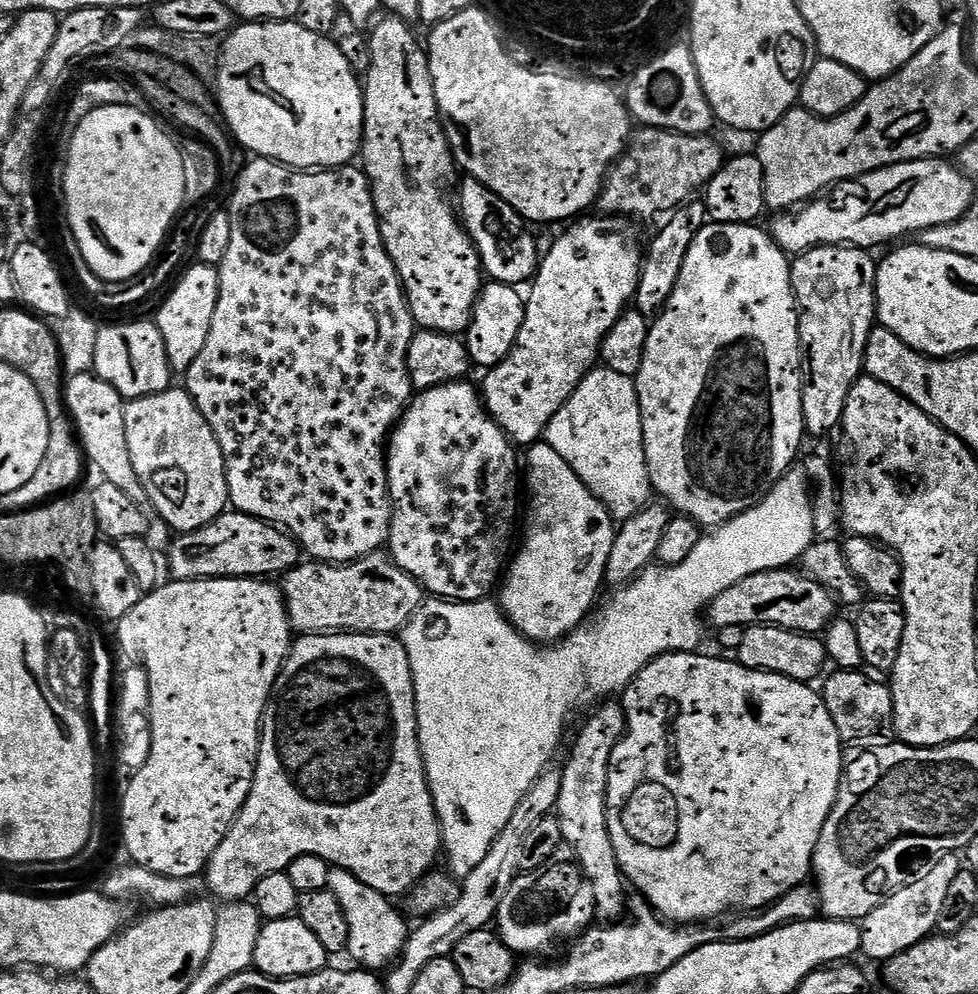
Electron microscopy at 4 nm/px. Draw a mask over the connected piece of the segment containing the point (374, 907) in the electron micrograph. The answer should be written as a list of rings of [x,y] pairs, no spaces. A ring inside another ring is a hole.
[[[330,867],[329,892],[338,898],[346,920],[350,922],[350,942],[347,955],[357,960],[359,967],[364,970],[388,970],[399,961],[400,955],[408,941],[410,924],[404,921],[404,916],[395,908],[393,901],[378,890],[372,890],[350,872],[342,868]]]

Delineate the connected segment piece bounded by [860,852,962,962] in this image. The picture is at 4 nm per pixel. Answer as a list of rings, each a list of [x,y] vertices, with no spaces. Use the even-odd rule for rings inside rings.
[[[946,852],[931,868],[919,873],[916,880],[910,882],[910,886],[902,886],[892,895],[885,896],[884,901],[874,910],[870,910],[870,914],[866,914],[860,924],[862,956],[868,960],[887,962],[933,935],[940,927],[946,894],[950,894],[950,886],[961,870],[961,857],[955,852]]]

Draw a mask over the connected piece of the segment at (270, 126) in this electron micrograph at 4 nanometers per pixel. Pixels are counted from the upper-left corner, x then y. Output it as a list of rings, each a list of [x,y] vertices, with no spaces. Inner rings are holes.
[[[244,22],[241,25],[241,28],[239,25],[227,33],[223,41],[220,50],[220,72],[214,81],[219,111],[224,111],[223,119],[241,148],[257,157],[274,160],[277,164],[287,164],[289,168],[297,170],[327,170],[351,165],[355,161],[352,159],[355,156],[357,159],[361,151],[364,138],[364,90],[361,77],[352,69],[350,62],[346,62],[346,54],[342,54],[342,50],[338,50],[336,43],[328,36],[314,34],[314,30],[306,30],[295,22]]]

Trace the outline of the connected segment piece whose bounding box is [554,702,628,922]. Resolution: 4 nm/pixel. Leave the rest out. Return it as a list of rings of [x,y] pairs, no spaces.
[[[620,702],[601,703],[592,714],[593,716],[581,726],[580,733],[568,752],[568,761],[563,761],[562,794],[558,794],[554,815],[562,826],[565,845],[576,851],[576,863],[584,871],[585,878],[592,882],[597,917],[601,921],[610,922],[619,919],[623,910],[625,913],[626,881],[620,873],[618,858],[614,854],[614,842],[610,842],[608,775],[614,746],[618,746],[618,742],[624,737],[628,720],[624,717],[624,705]]]

